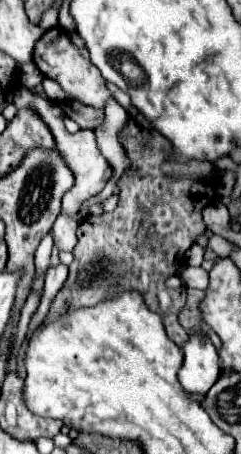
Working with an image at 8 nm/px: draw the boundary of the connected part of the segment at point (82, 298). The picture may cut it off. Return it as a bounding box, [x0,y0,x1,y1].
[42,108,216,347]

